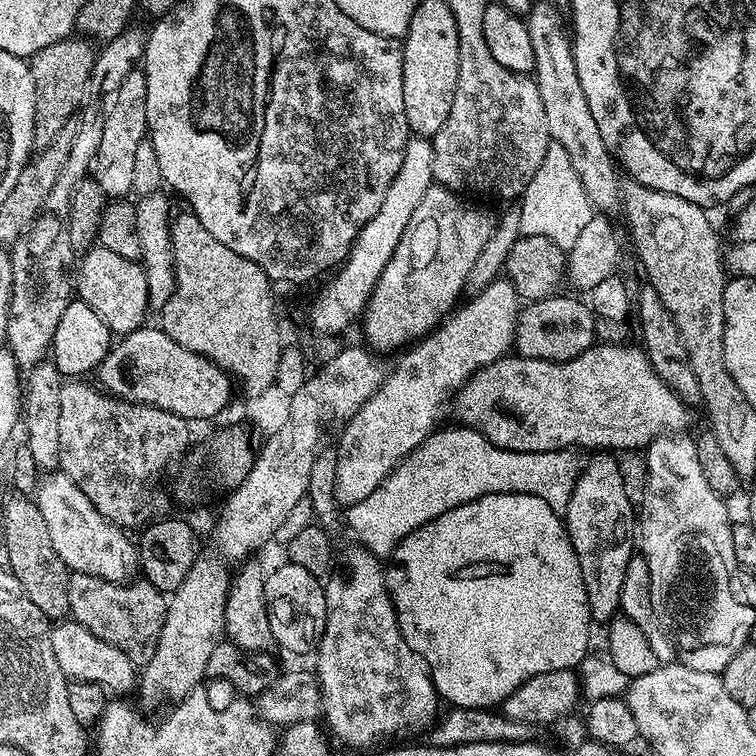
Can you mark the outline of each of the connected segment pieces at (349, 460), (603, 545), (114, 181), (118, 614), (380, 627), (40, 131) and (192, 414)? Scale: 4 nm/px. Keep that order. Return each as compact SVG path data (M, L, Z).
M498 278L493 284L486 286L486 290L475 293L469 300L472 301L469 304L461 303L427 336L415 341L403 353L405 356L397 362L396 369L393 372L391 369L385 375L384 385L343 425L344 433L340 436L340 444L335 445L338 474L334 482L336 501L342 506L357 504L362 502L362 498L374 494L374 490L378 490L383 480L400 465L400 461L409 456L427 436L437 431L436 420L444 416L444 403L447 400L449 403L450 397L459 392L461 386L478 369L494 363L513 347L516 318L520 315L522 301L512 283L507 278Z
M596 454L580 469L570 502L562 514L564 527L582 566L582 586L586 586L586 602L597 625L607 625L620 612L622 581L626 566L634 554L634 500L624 489L624 476L612 454Z
M137 70L122 78L122 87L118 89L118 98L114 101L114 110L106 117L106 127L102 133L102 143L94 165L94 179L102 186L105 197L124 198L133 191L134 156L138 144L148 134L146 118L146 78L143 71Z
M81 572L72 573L70 578L71 619L86 626L94 638L102 638L102 642L110 642L110 646L122 650L137 666L148 664L150 658L154 658L167 609L165 593L143 578L123 584Z
M353 546L344 556L344 576L335 576L327 581L324 590L328 607L326 626L314 653L314 675L320 684L322 697L322 720L332 727L333 734L342 743L352 748L368 748L371 744L380 743L383 745L388 742L383 740L391 736L416 732L419 728L431 728L438 719L442 701L436 695L436 687L424 660L417 652L410 650L402 638L396 611L388 596L388 582L381 561L373 552Z
M69 38L50 46L42 46L42 50L31 56L30 67L36 87L36 117L32 142L37 149L55 142L56 135L60 132L60 120L71 121L79 113L84 96L88 93L96 53L97 49L87 39Z
M145 326L129 336L119 337L94 376L99 387L110 396L162 408L189 422L218 415L231 402L234 389L233 377L213 360L194 354L194 350L186 350L186 346L178 346L178 342L159 326Z

